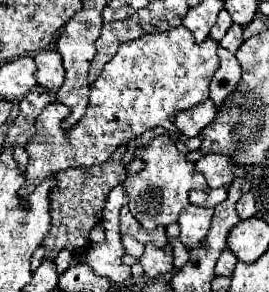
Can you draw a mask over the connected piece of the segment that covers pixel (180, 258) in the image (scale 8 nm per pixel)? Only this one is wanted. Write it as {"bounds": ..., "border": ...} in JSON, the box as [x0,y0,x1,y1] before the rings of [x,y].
{"bounds":[171,239,189,269],"border":[[[173,239],[173,241],[171,241],[171,247],[173,247],[175,267],[177,267],[177,269],[181,269],[181,267],[187,263],[187,259],[189,259],[189,251],[187,251],[187,247],[185,247],[179,239]]]}

